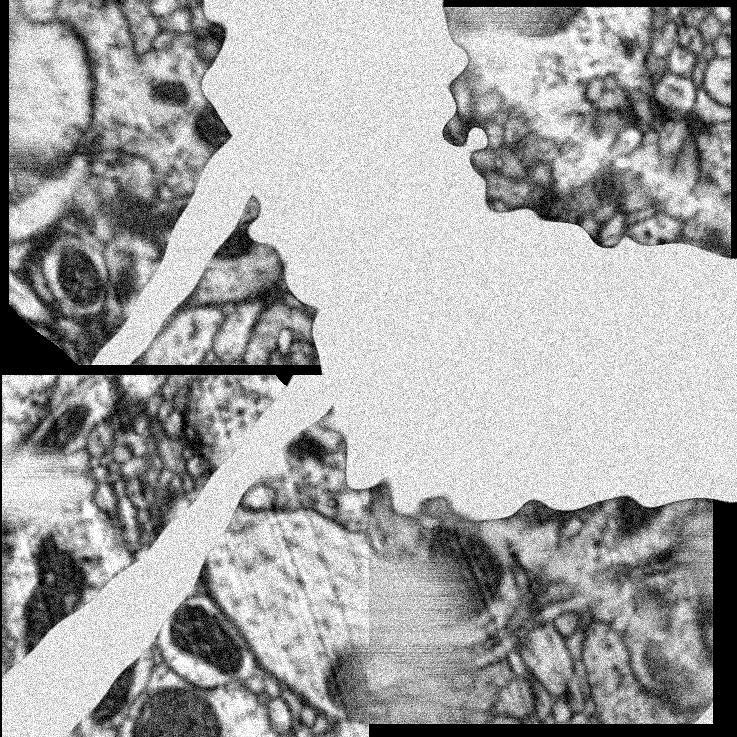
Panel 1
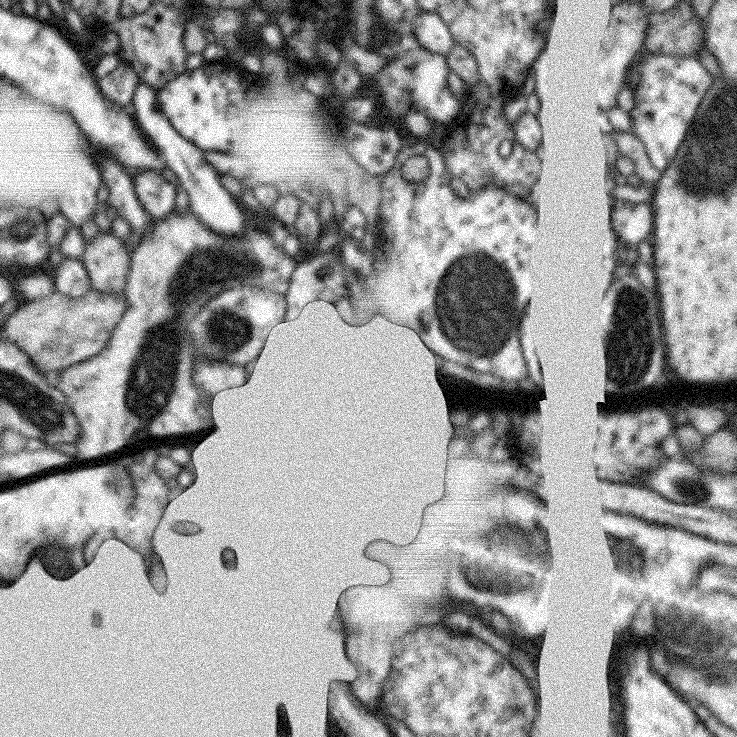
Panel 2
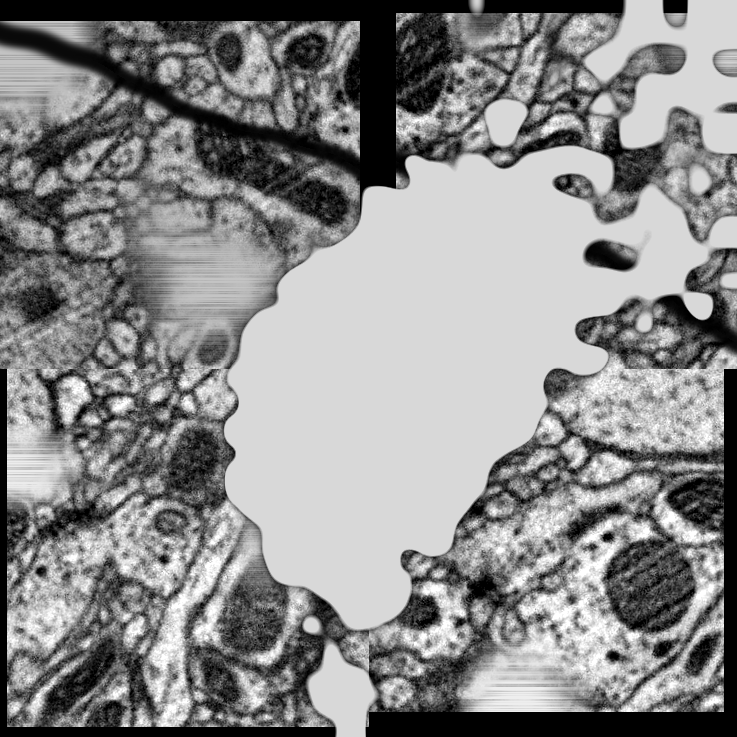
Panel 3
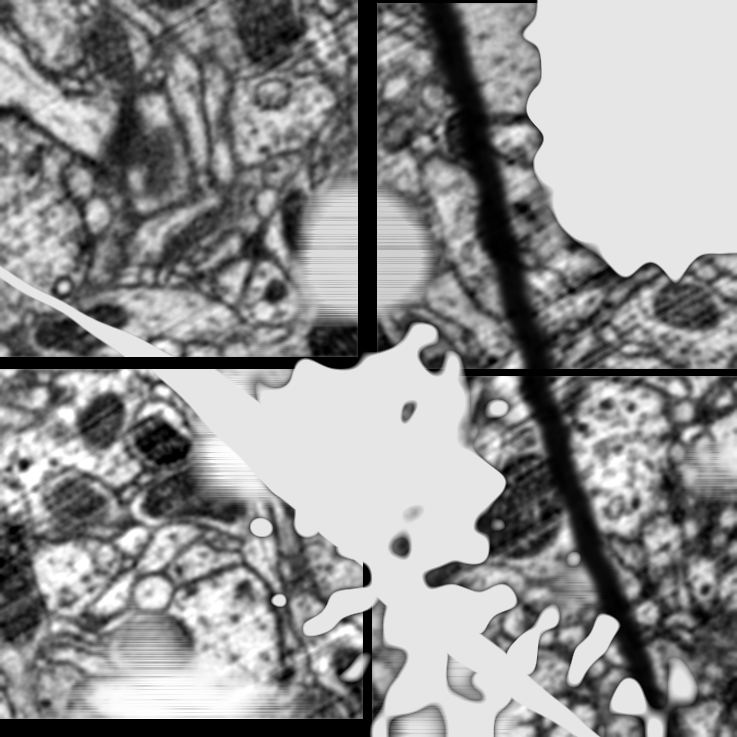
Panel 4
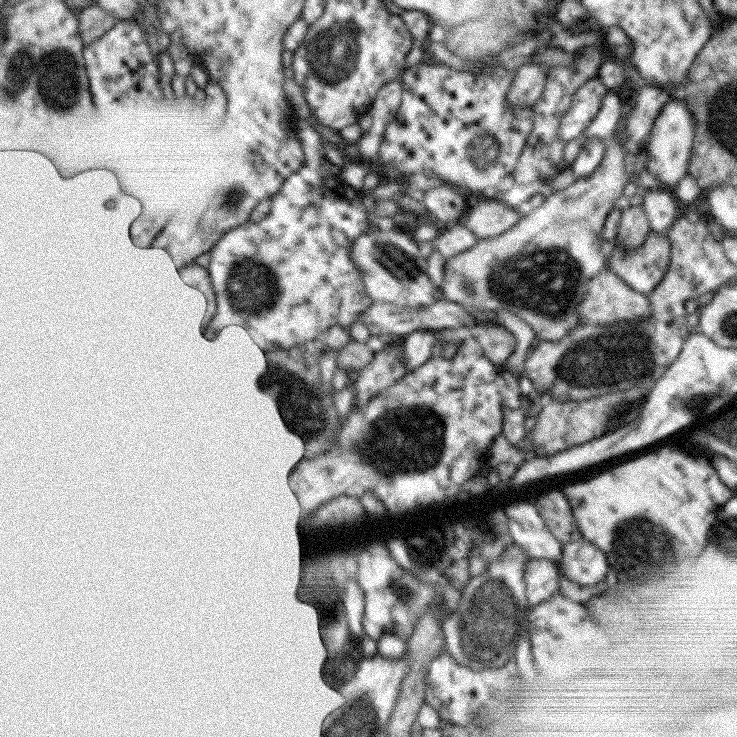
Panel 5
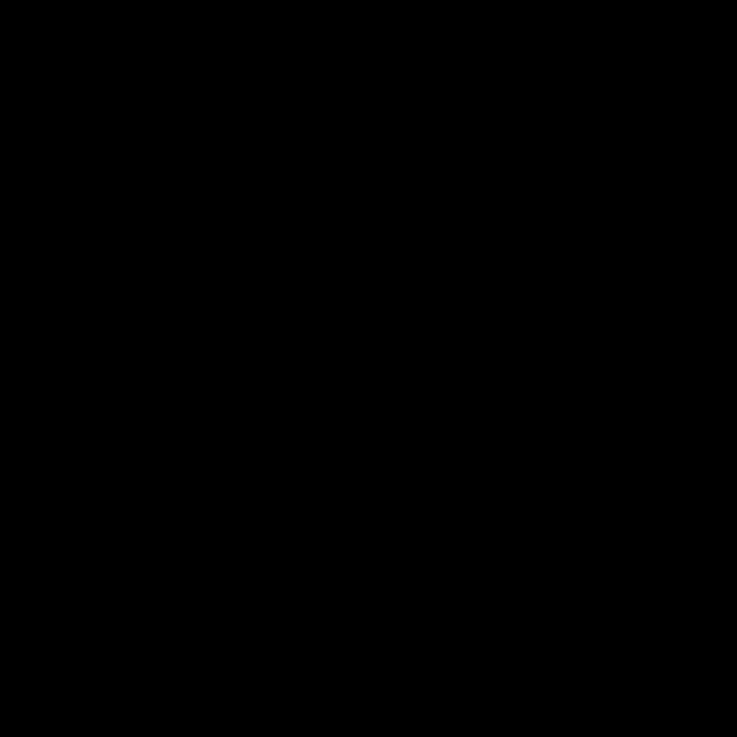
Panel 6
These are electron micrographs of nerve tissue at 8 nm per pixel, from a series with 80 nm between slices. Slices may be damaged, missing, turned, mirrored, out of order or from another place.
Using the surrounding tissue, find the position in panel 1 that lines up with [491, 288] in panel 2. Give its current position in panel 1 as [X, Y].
[196, 729]

